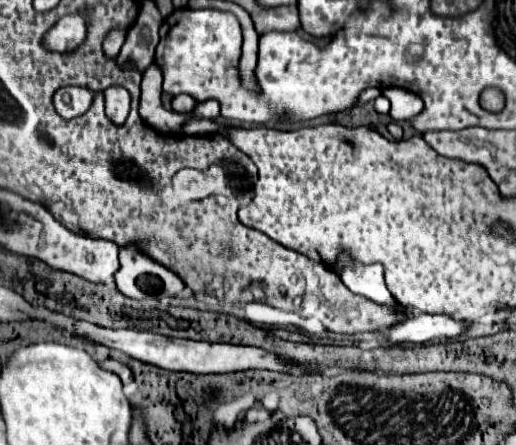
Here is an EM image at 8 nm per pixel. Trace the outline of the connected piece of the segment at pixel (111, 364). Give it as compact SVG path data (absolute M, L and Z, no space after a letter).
M106 359L106 361L102 363L102 367L104 367L104 369L114 371L114 373L122 379L122 383L124 383L124 385L128 385L128 383L132 383L132 381L134 381L132 371L130 371L130 369L128 369L128 365L126 365L126 363L122 363L122 361L116 361L116 359Z

